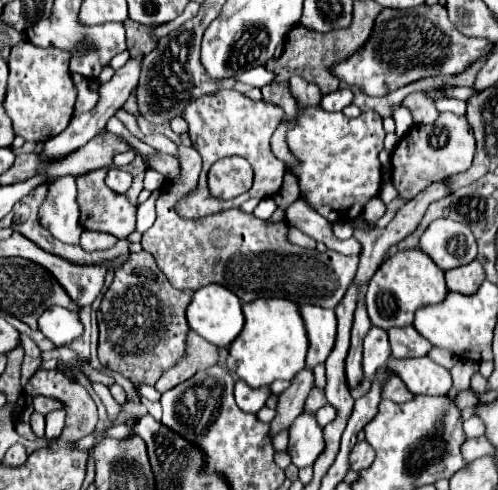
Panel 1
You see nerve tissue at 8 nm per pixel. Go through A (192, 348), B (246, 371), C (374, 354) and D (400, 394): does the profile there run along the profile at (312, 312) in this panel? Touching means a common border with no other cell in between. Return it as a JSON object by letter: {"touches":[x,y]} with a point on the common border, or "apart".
{"A":"apart","B":{"touches":[307,335]},"C":"apart","D":"apart"}

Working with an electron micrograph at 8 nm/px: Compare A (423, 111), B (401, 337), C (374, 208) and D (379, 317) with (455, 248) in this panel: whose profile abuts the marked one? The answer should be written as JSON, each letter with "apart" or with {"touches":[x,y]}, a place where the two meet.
{"A":"apart","B":"apart","C":"apart","D":{"touches":[431,258]}}

